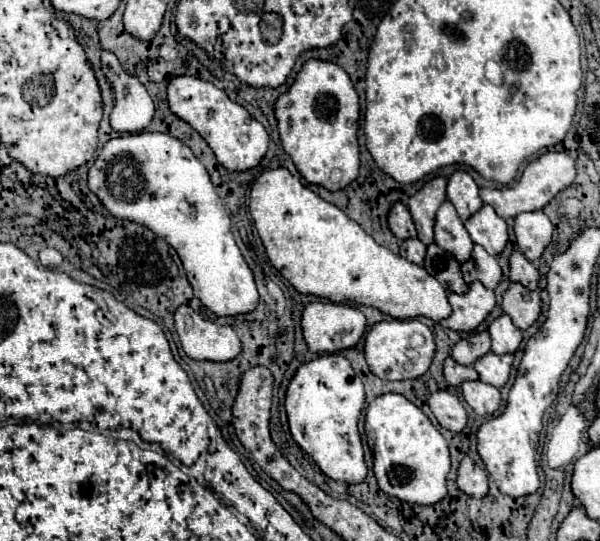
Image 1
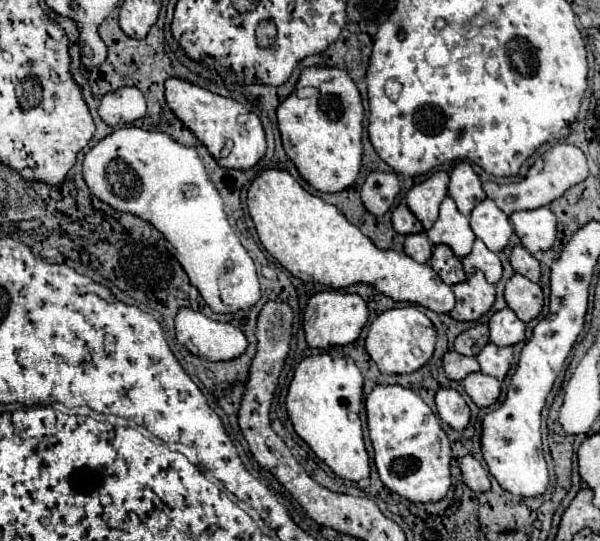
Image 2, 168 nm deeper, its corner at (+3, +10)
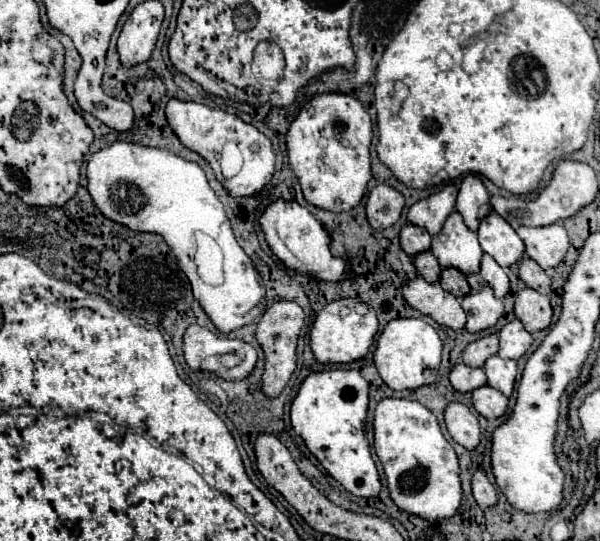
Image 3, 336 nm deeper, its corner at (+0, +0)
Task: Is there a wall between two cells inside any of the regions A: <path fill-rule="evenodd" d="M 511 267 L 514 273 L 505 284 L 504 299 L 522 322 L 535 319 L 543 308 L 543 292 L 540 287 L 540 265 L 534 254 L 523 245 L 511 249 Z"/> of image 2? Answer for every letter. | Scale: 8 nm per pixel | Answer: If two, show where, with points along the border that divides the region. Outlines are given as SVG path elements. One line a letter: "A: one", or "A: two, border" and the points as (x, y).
A: two, border (514, 273), (521, 273), (537, 283)

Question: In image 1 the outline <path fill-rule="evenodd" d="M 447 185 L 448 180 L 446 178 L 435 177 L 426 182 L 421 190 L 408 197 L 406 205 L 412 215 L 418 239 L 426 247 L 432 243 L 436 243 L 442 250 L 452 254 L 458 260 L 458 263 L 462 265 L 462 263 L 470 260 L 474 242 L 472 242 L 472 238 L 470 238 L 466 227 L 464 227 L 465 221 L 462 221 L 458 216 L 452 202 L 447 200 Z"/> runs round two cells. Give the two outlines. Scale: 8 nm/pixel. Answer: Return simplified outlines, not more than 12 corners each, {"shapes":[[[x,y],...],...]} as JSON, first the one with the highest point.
{"shapes":[[[435,177],[406,200],[426,247],[436,213],[447,200],[446,178]],[[452,202],[440,205],[434,243],[461,265],[474,247]]]}

